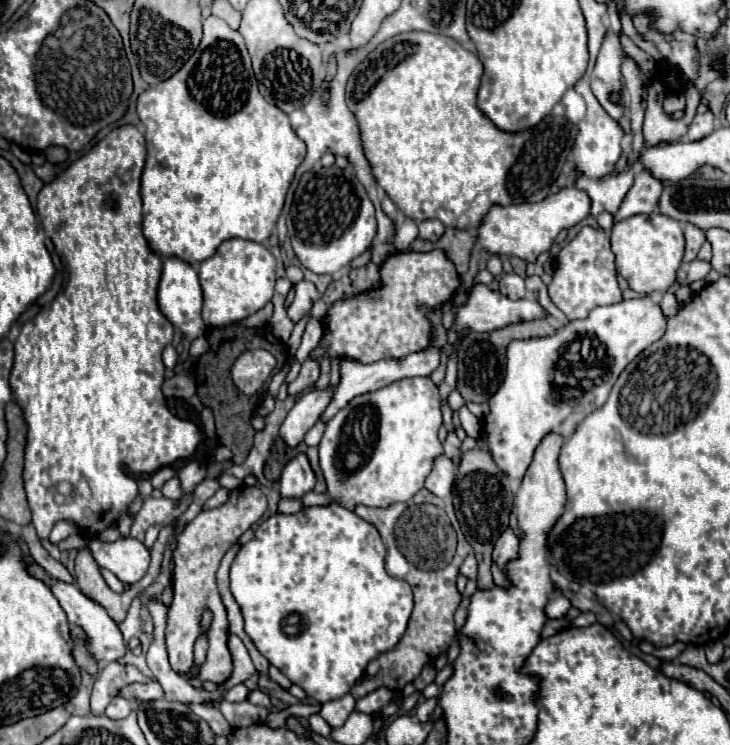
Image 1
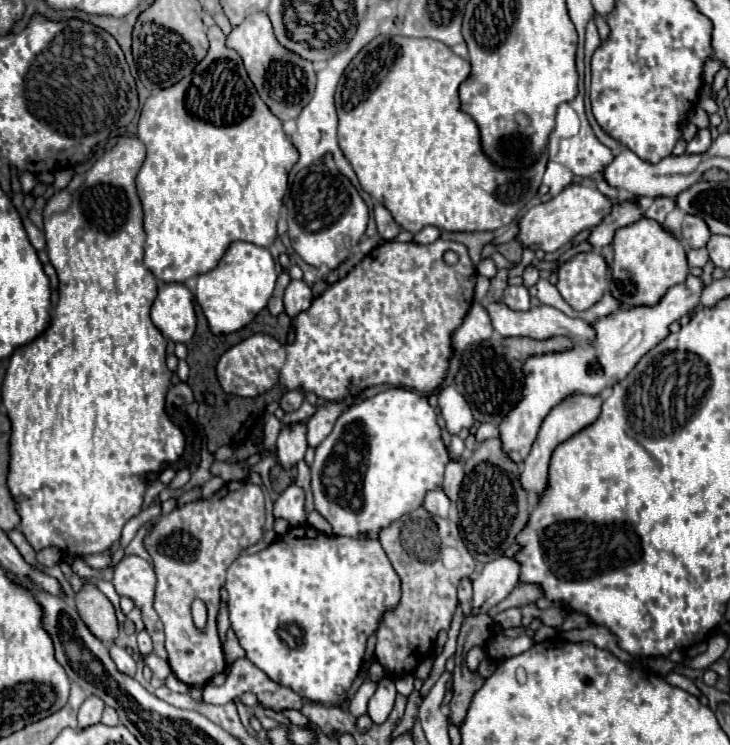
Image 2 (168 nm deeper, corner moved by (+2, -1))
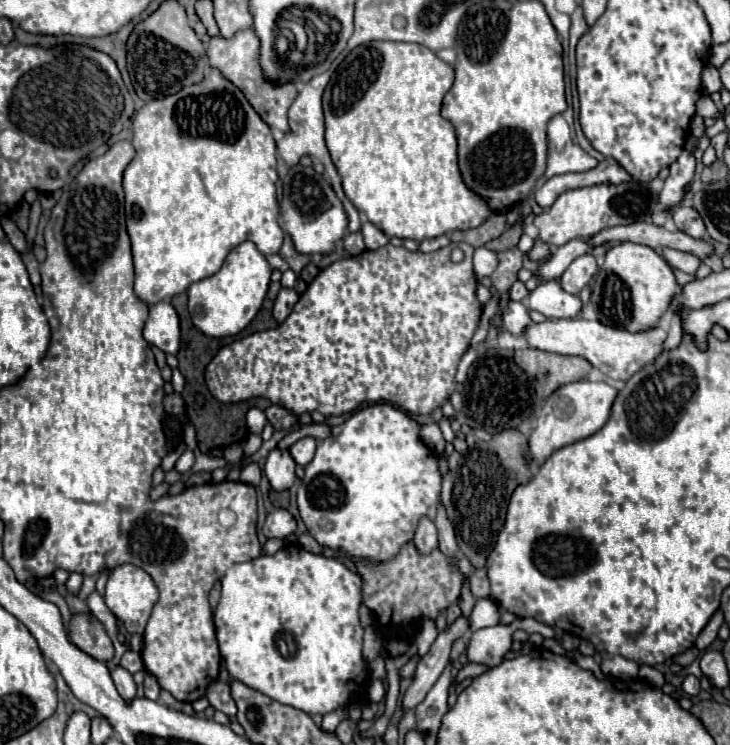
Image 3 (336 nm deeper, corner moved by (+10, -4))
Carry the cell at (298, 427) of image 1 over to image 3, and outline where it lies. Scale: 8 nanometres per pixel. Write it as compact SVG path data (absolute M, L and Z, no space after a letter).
M280 449L270 451L266 465L264 465L264 473L274 491L284 491L284 489L292 487L292 483L296 479L294 467L296 467L296 463L288 451L280 451Z

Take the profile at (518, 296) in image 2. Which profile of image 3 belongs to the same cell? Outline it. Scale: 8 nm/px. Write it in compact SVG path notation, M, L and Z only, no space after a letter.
M518 301L508 303L508 307L504 309L504 315L502 315L502 321L504 321L504 329L510 331L512 335L524 335L524 329L532 323L528 309Z

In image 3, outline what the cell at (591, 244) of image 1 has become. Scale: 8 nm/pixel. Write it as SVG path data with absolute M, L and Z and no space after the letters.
M586 253L586 255L582 255L582 257L578 257L578 259L572 261L572 265L560 277L560 285L568 293L578 293L584 285L590 283L590 279L594 277L596 271L598 271L598 265L596 265L594 255Z

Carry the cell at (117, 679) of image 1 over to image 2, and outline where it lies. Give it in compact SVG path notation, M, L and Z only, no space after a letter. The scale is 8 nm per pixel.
M88 696L78 712L78 726L86 728L92 724L98 724L102 710L104 710L104 702L100 702L100 698L96 698L96 696Z

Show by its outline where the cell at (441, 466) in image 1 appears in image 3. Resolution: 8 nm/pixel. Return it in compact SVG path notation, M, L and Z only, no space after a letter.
M422 519L418 529L416 529L416 535L414 535L414 545L416 545L416 551L422 553L422 555L428 555L430 551L434 551L438 547L438 533L436 533L436 525L430 521L430 519Z

